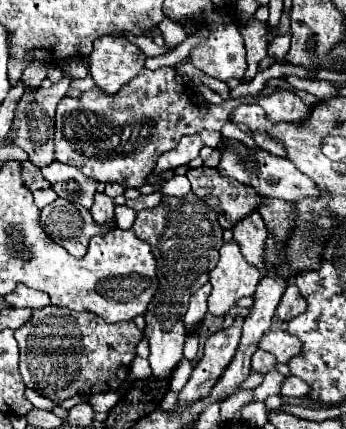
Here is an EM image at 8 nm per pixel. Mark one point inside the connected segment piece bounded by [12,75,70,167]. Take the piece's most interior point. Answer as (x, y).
(33, 124)

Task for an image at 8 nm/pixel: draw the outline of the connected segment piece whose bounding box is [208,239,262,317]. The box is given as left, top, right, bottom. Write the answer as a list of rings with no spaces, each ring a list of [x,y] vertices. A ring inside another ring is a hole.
[[[234,239],[220,247],[218,265],[210,273],[212,293],[208,299],[208,309],[212,315],[224,317],[226,311],[240,297],[252,297],[262,273],[244,261],[240,247]]]

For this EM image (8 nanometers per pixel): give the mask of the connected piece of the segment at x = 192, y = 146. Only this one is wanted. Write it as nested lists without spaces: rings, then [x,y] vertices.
[[[198,135],[182,137],[180,143],[178,143],[174,149],[170,149],[170,151],[166,151],[166,153],[162,153],[162,155],[158,157],[156,169],[154,169],[152,173],[154,173],[154,175],[160,175],[160,173],[164,173],[164,171],[172,171],[172,169],[176,169],[176,167],[180,167],[180,165],[190,163],[192,159],[198,157],[198,151],[200,151],[202,145],[204,145],[204,143],[200,141]]]

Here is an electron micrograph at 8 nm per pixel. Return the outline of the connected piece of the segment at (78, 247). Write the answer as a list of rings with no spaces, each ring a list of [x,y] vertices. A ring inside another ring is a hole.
[[[58,197],[40,211],[40,227],[70,255],[84,257],[90,237],[112,231],[116,227],[116,219],[108,221],[108,225],[96,225],[90,211],[82,205],[72,205],[72,201]]]

